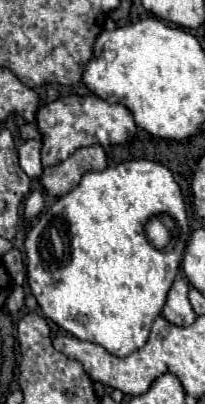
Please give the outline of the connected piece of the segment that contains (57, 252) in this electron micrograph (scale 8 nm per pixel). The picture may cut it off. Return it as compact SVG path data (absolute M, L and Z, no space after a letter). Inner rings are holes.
M131 160L131 162L121 162L119 166L115 168L105 168L101 172L87 172L83 174L81 182L71 190L68 194L61 196L57 202L45 212L45 214L39 214L35 218L35 222L31 224L29 232L27 232L27 238L25 238L25 256L27 256L27 284L33 292L33 296L37 298L37 304L41 306L43 314L53 320L57 326L61 326L63 330L67 330L69 334L77 336L79 340L87 340L87 342L95 342L99 346L103 346L107 352L115 354L115 356L129 356L133 354L135 350L139 350L147 338L149 338L149 330L151 330L151 324L153 320L161 314L161 308L165 304L165 298L167 298L167 292L179 272L179 264L181 264L181 258L183 258L183 252L185 252L185 246L187 246L187 240L189 240L189 222L187 222L187 212L185 212L185 202L183 202L183 196L181 196L181 188L179 184L175 182L173 174L169 168L161 166L159 162L151 162L151 160ZM151 218L159 218L171 232L171 246L165 250L157 250L147 234L145 234L145 224L151 220Z

